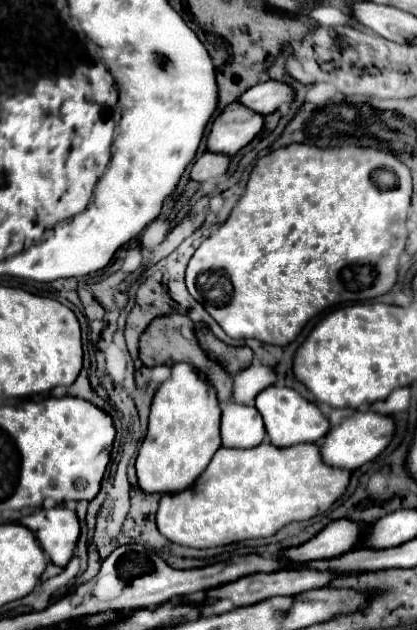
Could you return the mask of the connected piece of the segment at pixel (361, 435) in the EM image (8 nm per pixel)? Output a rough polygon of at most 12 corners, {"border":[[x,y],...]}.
{"border":[[355,412],[319,442],[325,464],[357,470],[395,436],[395,420]]}

